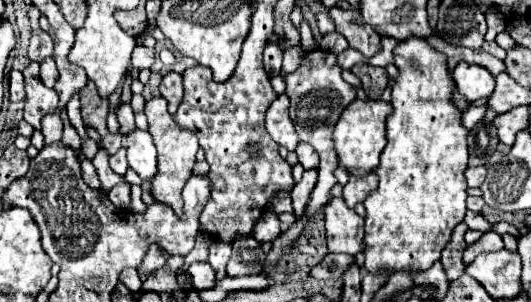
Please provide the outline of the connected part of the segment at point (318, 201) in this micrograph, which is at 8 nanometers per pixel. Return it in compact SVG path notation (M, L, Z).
M316 49L316 51L308 51L302 57L300 67L286 75L286 95L290 97L290 117L294 121L296 133L302 141L310 143L318 155L320 155L320 167L318 167L318 183L312 191L310 203L308 203L308 211L314 213L320 207L324 207L328 203L328 195L330 189L336 185L336 177L334 177L334 169L338 167L338 155L334 151L334 139L332 139L332 131L336 125L336 119L340 117L340 113L356 99L356 89L352 85L348 85L342 79L342 67L336 61L334 53Z

